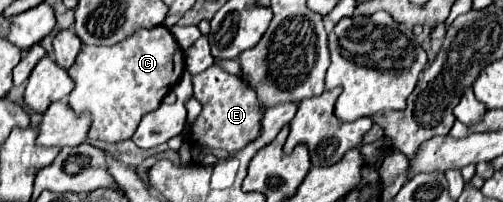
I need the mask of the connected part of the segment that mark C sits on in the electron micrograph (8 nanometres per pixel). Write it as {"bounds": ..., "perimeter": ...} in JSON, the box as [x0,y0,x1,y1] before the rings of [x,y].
{"bounds":[68,26,184,142],"perimeter":[[[154,26],[150,30],[138,30],[130,38],[114,44],[114,46],[84,46],[68,70],[74,80],[74,90],[68,96],[68,104],[74,112],[82,114],[86,110],[92,112],[92,128],[88,140],[104,140],[104,142],[122,142],[132,138],[136,132],[140,118],[152,110],[156,110],[162,98],[174,88],[184,72],[184,50],[178,46],[174,36],[164,26]]]}

